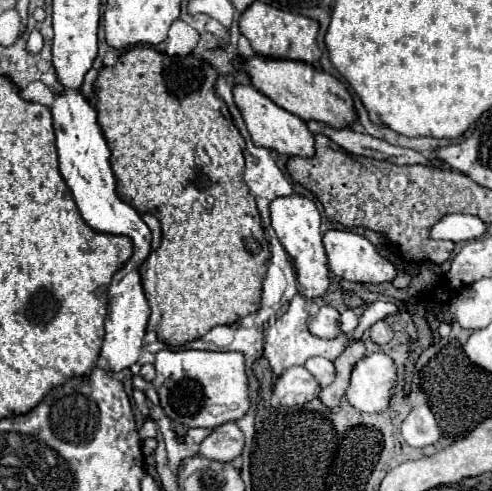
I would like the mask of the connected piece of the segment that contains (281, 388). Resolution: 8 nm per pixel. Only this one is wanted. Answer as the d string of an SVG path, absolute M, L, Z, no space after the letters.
M293 366L273 382L273 394L283 406L303 406L321 392L315 378L303 368Z

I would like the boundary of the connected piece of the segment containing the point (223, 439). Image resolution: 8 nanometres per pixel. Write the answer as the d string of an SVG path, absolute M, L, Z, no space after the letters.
M227 422L217 426L199 446L199 454L217 460L217 462L231 462L241 454L243 448L243 432L233 424Z

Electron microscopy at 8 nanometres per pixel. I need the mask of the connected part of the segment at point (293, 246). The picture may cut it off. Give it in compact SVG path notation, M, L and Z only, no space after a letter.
M299 194L279 196L271 202L269 210L271 210L271 224L279 236L279 242L283 244L283 248L295 262L295 268L299 274L297 280L305 288L303 294L307 294L307 298L323 296L329 286L329 278L327 278L329 268L327 268L327 256L325 256L325 248L321 242L321 230L319 230L321 214L319 214L315 202L311 198L299 196Z

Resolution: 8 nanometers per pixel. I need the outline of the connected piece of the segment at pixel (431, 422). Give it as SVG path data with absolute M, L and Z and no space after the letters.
M429 406L413 408L401 426L401 434L405 442L413 448L425 448L441 438L439 424L435 422L435 416Z

